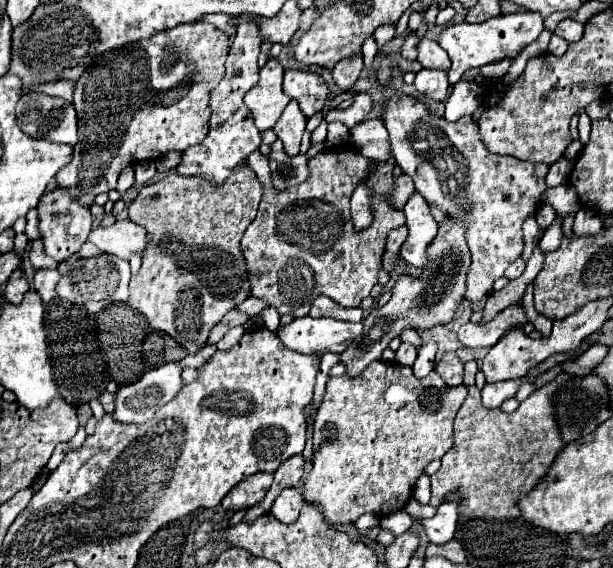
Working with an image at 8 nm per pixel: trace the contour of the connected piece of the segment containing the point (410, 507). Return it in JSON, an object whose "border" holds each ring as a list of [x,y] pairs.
{"border":[[[411,498],[406,505],[406,511],[416,518],[431,518],[436,514],[436,509],[430,505],[420,505],[414,498]]]}

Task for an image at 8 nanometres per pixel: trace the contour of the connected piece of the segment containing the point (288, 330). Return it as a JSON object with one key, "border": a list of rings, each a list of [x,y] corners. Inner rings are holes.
{"border":[[[298,317],[278,329],[280,341],[298,353],[342,353],[354,337],[362,333],[362,323],[338,321],[332,317]]]}

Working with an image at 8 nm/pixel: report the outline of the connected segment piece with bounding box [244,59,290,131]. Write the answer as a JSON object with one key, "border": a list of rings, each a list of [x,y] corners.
{"border":[[[268,59],[268,63],[260,69],[260,81],[256,87],[252,87],[244,103],[254,115],[254,123],[260,131],[274,127],[286,105],[290,103],[290,97],[282,91],[282,79],[284,69],[276,59]]]}

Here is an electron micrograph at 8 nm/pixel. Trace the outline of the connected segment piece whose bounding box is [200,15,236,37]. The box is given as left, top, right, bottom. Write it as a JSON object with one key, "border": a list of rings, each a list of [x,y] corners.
{"border":[[[206,15],[206,19],[200,19],[200,21],[208,21],[208,23],[214,23],[220,31],[224,31],[228,37],[234,37],[236,35],[236,27],[230,23],[230,15]]]}

